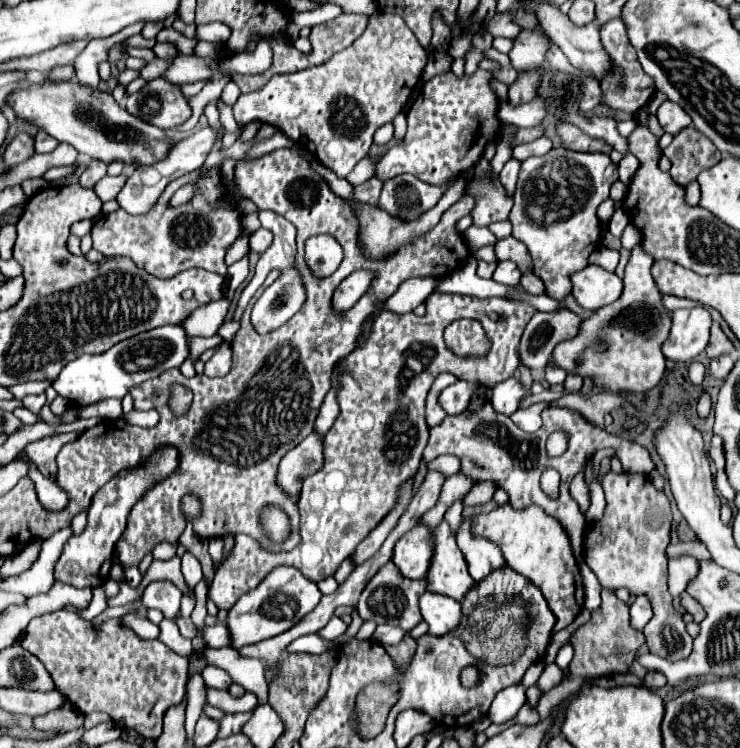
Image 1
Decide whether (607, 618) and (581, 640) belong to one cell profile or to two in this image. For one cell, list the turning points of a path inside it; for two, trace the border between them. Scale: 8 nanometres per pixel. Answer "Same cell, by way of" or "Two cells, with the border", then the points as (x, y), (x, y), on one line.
Same cell, by way of (598, 634)

